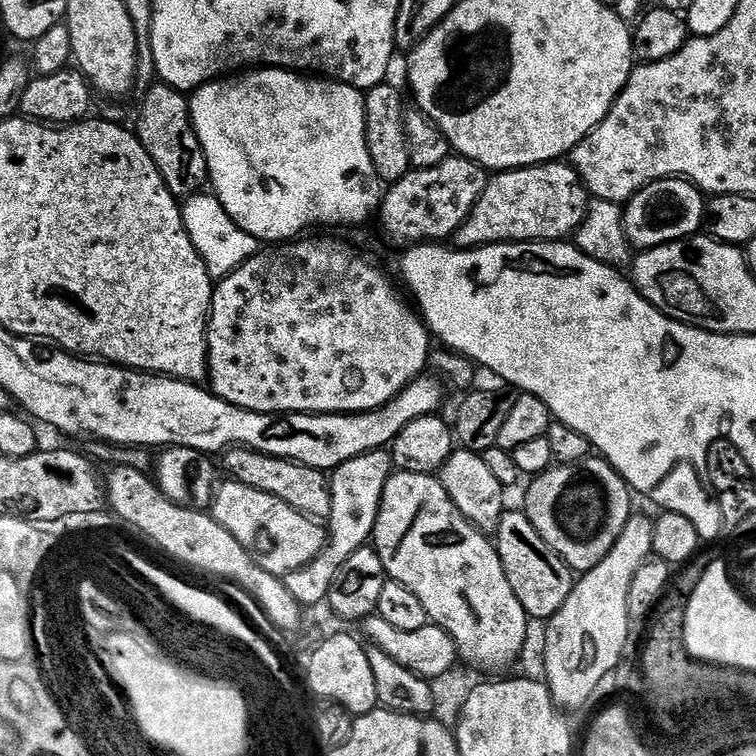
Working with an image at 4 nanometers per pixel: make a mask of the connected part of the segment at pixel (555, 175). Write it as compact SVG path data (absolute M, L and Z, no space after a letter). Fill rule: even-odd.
M553 162L535 168L513 168L489 179L470 218L456 231L457 249L483 248L489 244L564 242L588 214L590 193L576 169L568 162Z

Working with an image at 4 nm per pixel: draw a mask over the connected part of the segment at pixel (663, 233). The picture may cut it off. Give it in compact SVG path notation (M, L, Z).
M655 180L646 185L637 196L632 197L624 208L624 225L628 241L633 249L647 250L675 240L686 240L695 236L704 226L705 193L689 180Z

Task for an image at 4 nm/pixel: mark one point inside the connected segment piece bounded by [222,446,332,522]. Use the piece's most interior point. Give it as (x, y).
(310, 492)

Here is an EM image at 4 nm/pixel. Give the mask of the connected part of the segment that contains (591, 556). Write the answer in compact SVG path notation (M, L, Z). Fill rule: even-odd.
M589 458L580 464L561 464L552 466L528 488L524 496L522 511L528 515L534 530L556 553L568 563L573 573L583 574L599 565L608 552L618 542L619 535L625 529L627 520L633 515L631 510L632 489L619 476L611 464L603 458Z

